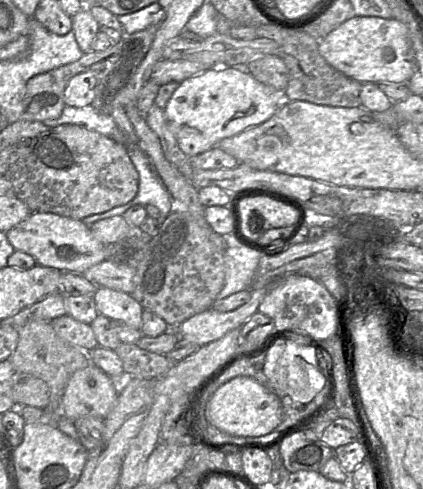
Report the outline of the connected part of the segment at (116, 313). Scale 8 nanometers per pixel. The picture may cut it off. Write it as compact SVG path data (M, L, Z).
M98 286L92 298L99 314L140 330L144 308L132 295Z

